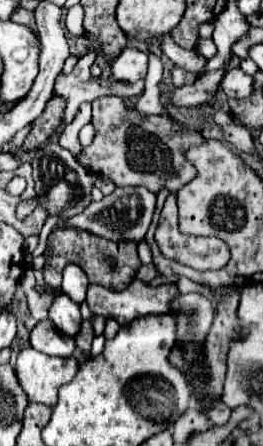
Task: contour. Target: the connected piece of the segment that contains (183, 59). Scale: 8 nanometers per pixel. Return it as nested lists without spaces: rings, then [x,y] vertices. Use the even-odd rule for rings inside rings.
[[[167,36],[167,38],[159,40],[159,42],[161,42],[163,54],[169,56],[175,66],[179,66],[179,68],[183,68],[183,70],[187,70],[187,72],[193,72],[197,80],[203,76],[203,72],[205,72],[203,68],[205,68],[205,64],[207,64],[207,58],[205,58],[199,50],[183,50],[181,46],[177,46],[177,44],[173,42],[171,36]]]

